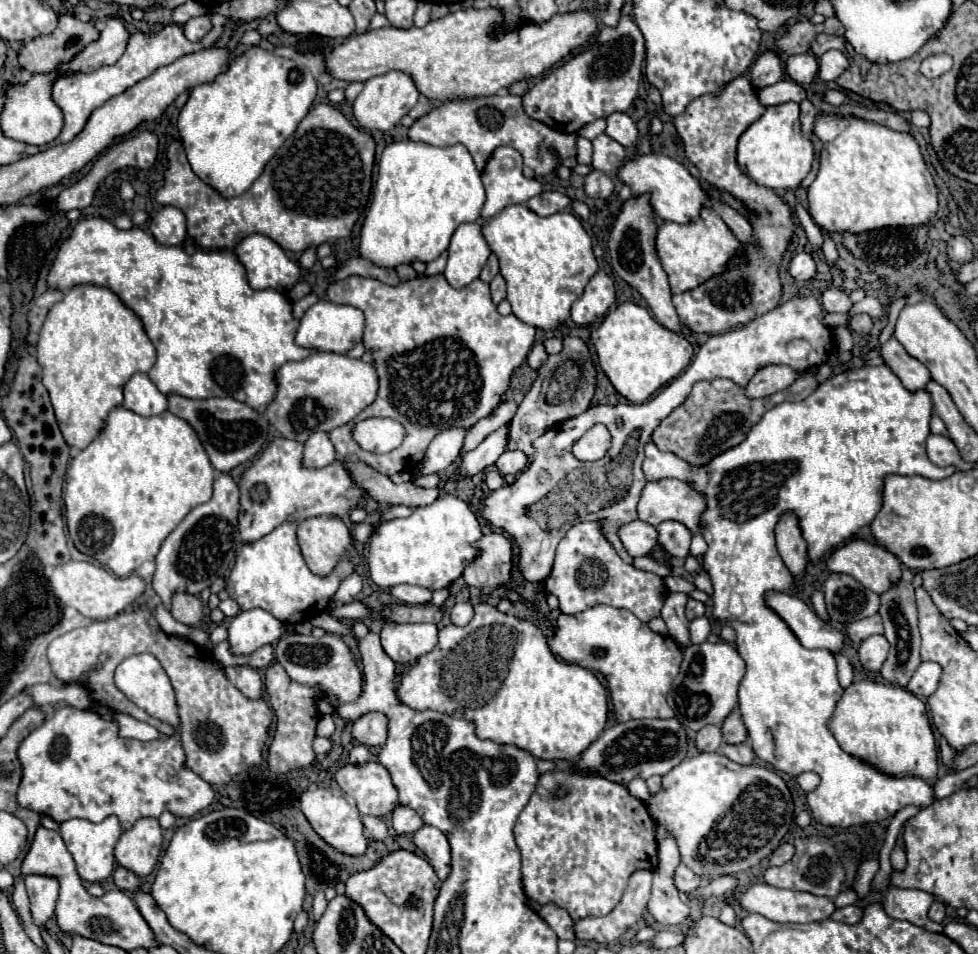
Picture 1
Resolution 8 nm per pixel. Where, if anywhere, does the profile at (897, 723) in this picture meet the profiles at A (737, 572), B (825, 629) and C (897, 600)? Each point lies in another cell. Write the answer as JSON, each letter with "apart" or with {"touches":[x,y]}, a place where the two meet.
{"A":{"touches":[858,757]},"B":"apart","C":{"touches":[895,685]}}

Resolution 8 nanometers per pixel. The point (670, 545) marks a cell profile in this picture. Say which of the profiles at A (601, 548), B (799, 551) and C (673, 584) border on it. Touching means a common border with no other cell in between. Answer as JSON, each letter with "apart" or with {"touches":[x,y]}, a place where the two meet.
{"A":"apart","B":"apart","C":"apart"}

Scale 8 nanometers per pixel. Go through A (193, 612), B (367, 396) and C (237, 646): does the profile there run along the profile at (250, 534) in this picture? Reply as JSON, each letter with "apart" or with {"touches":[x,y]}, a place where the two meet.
{"A":"apart","B":{"touches":[289,439]},"C":"apart"}

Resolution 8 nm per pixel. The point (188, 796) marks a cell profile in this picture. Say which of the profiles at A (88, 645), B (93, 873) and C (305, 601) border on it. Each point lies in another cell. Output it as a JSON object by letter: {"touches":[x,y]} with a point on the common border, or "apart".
{"A":{"touches":[187,765]},"B":{"touches":[96,822]},"C":"apart"}

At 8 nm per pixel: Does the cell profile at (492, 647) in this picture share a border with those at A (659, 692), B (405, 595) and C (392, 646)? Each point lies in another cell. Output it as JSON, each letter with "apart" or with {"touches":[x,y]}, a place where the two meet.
{"A":{"touches":[564,661]},"B":"apart","C":{"touches":[428,651]}}

